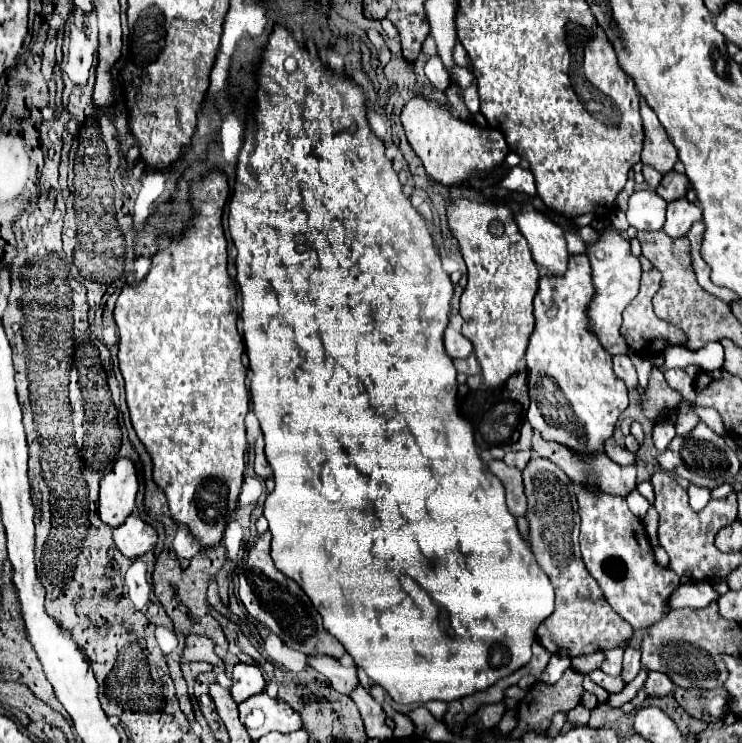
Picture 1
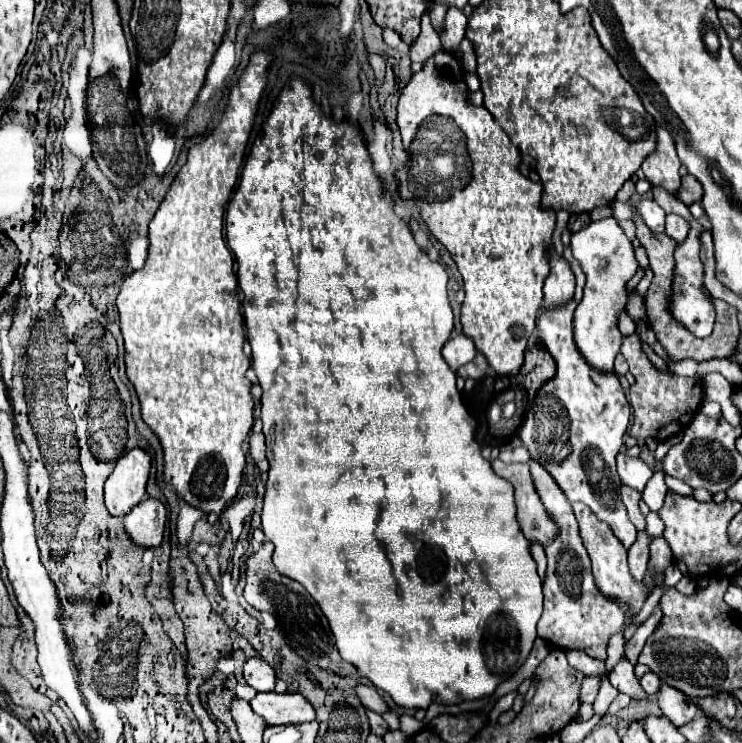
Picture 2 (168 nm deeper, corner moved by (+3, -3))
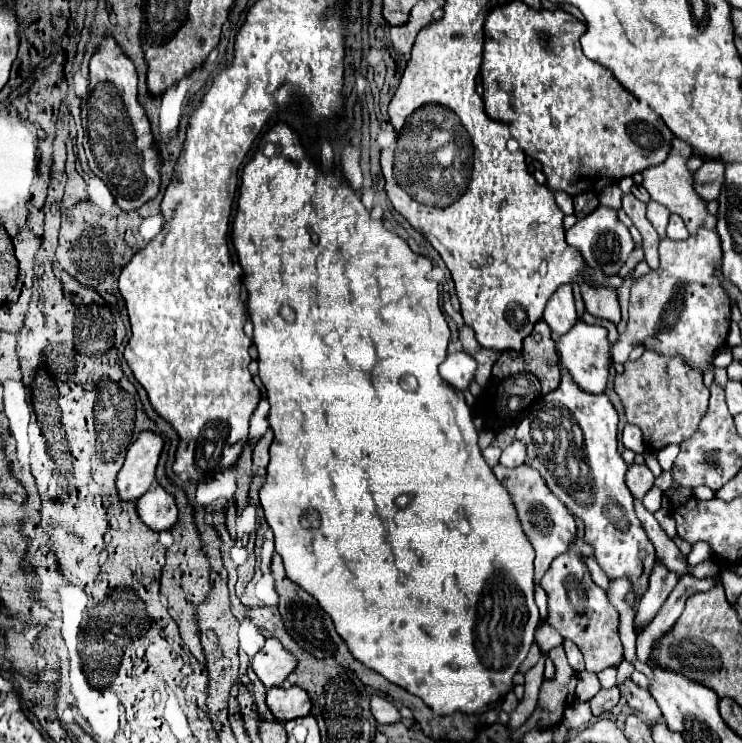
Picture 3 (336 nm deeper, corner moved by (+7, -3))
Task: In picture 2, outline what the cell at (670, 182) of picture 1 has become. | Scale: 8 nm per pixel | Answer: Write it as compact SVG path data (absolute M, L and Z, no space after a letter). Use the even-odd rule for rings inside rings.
M684 176L682 178L682 186L678 188L678 192L674 194L680 202L684 202L686 206L690 206L692 202L698 202L702 198L702 186L694 176Z

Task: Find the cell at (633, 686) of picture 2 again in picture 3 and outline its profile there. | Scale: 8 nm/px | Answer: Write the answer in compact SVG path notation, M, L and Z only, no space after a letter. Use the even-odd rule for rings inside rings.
M626 680L624 684L620 684L618 688L620 688L620 692L626 696L628 706L634 708L634 710L638 710L648 722L658 722L658 720L662 718L662 714L660 714L660 710L658 710L658 704L654 702L654 698L652 698L652 694L650 694L648 690L636 686L636 684L630 682L630 680Z

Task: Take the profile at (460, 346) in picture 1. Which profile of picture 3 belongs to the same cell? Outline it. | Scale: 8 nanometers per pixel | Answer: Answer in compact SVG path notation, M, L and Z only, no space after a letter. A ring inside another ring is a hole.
M456 352L456 354L448 354L448 358L440 366L440 376L456 390L468 390L474 380L476 368L478 364L474 358L470 358L464 352Z

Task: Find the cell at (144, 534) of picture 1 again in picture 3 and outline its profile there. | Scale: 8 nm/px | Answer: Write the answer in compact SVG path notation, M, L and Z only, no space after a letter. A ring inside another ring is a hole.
M154 486L144 496L138 498L138 516L140 520L156 532L168 530L178 520L178 506L172 494L168 494L162 486Z

